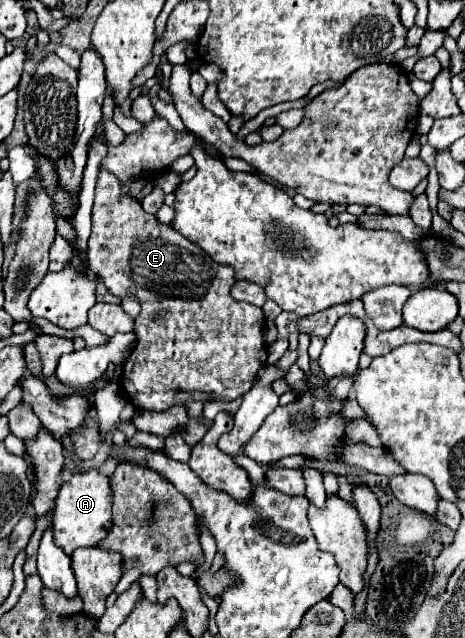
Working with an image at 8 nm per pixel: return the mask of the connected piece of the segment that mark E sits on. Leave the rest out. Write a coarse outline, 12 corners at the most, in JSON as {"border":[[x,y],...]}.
{"border":[[97,177],[87,267],[137,297],[121,385],[233,401],[267,359],[235,271]]}

